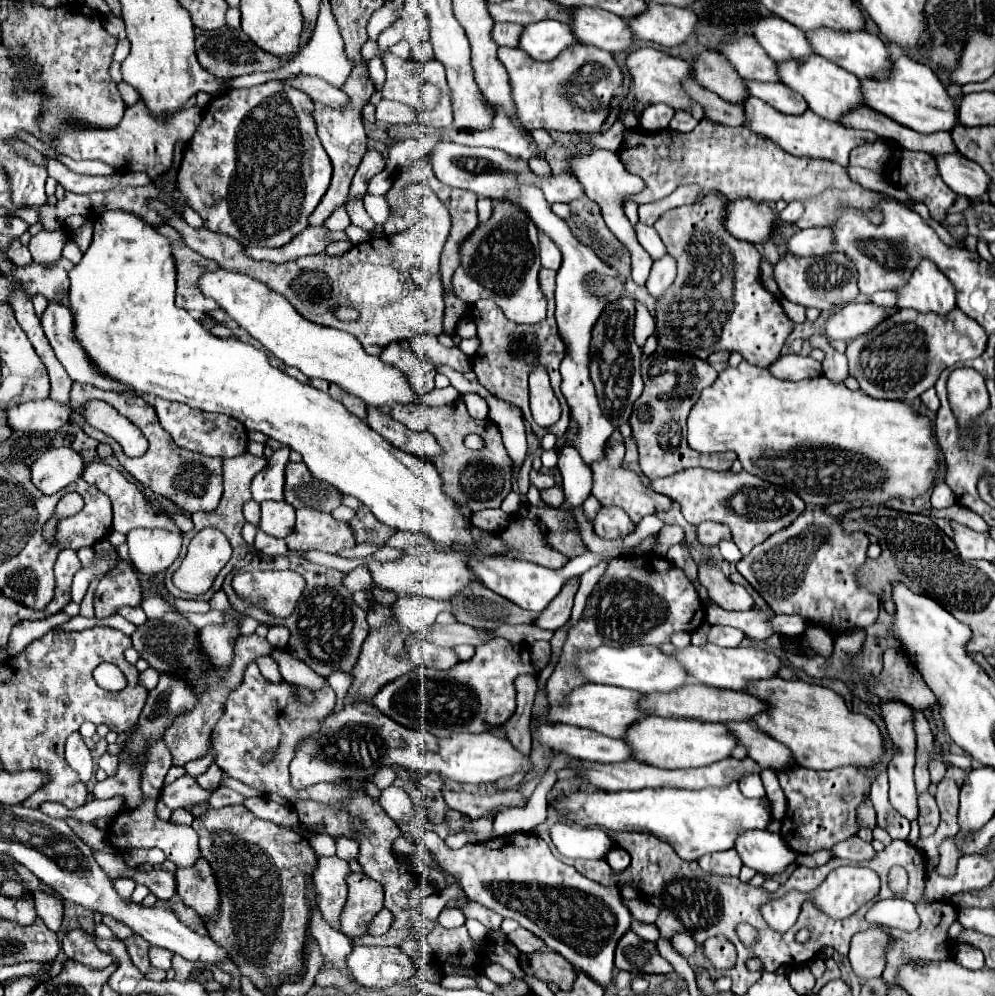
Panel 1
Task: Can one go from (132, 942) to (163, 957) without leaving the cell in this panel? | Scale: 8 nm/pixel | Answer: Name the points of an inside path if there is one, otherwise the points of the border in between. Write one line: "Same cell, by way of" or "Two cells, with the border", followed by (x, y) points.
Two cells, with the border (150, 945), (148, 955), (151, 964), (157, 969), (166, 971)

